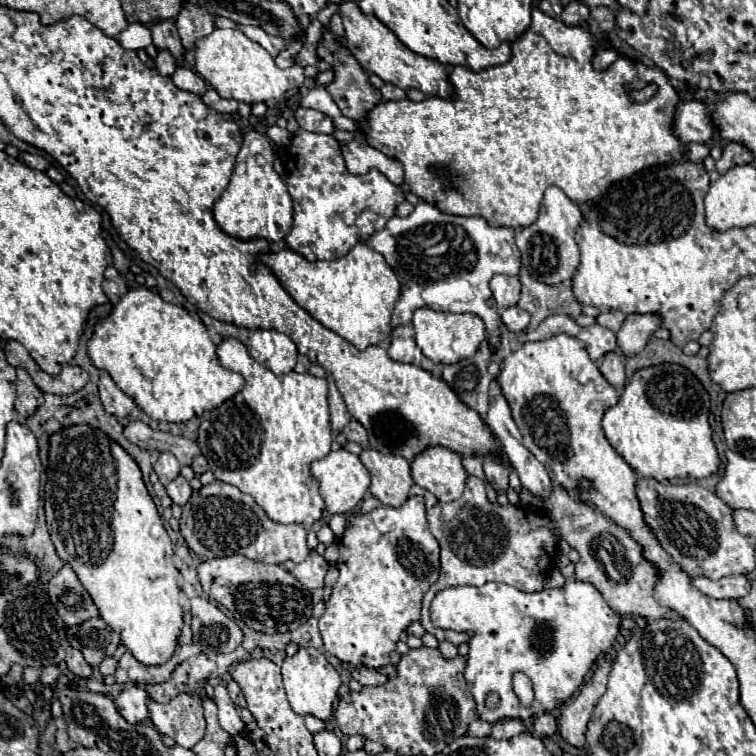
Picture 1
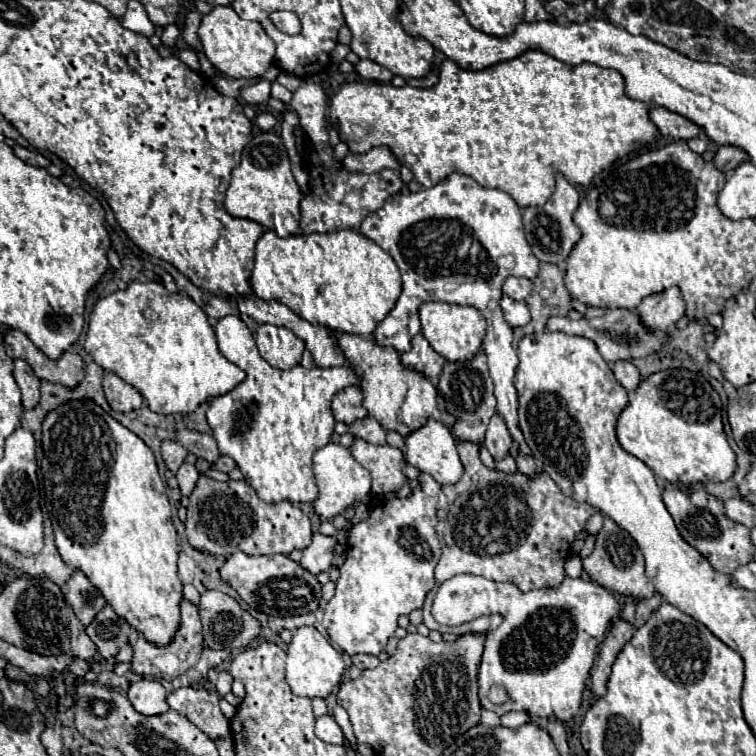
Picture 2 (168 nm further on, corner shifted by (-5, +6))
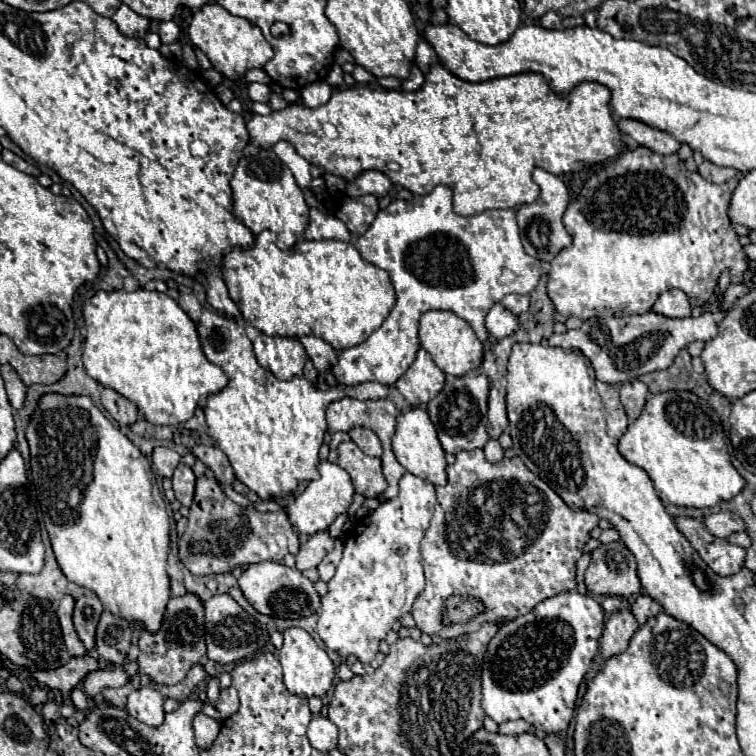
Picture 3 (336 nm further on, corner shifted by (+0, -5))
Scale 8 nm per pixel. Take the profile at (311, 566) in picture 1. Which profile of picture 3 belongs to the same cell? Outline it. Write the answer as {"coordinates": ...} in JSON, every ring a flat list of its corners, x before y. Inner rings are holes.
{"coordinates":[[318,532,318,534,312,534,302,546,300,546,300,552,296,554,296,568,300,572,304,570,310,570,310,568,316,568,324,556,328,552,332,552,334,548,334,540,328,536,328,532]]}

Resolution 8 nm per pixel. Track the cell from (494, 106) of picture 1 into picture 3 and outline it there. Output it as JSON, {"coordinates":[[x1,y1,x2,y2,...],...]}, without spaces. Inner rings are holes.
{"coordinates":[[442,64,430,68,418,92,370,90,364,84,356,84,346,90,334,90,330,100,314,110,290,104,270,116,254,114,248,122,248,132,250,142,260,148,274,146,280,140,292,142,298,154,310,164,318,164,326,172,346,180,372,168,388,174,392,182,414,194,428,194,438,184,452,186,454,212,460,216,480,214,490,208,520,208,522,204,536,202,540,198,540,188,532,182,532,170,536,166,554,176,576,174,596,162,612,160,626,148,610,110,610,90,604,84,582,82,566,96,558,96,538,72,522,72,472,84,450,74],[388,160,398,162,400,170,384,170]]}

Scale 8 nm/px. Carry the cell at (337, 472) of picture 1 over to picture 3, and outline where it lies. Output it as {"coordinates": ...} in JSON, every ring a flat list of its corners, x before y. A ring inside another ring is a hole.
{"coordinates":[[324,460,324,462,320,462,318,472,320,472,320,478,308,482,306,490,304,490,302,494,298,494,294,500,290,500,290,504,286,504,286,507,282,507,278,502,272,500,254,503,254,508,261,512,286,510,288,516,290,516,290,522,294,524,294,528,296,528,300,534,306,534,306,536,312,536,312,534,322,532,322,530,328,530,328,526,330,526,340,514,348,512,348,508,350,508,350,504,352,504,352,498,354,498,354,494,356,494,356,488,354,488,354,482,352,482,350,474,348,474,346,470,342,470,338,464,332,464,332,462]]}

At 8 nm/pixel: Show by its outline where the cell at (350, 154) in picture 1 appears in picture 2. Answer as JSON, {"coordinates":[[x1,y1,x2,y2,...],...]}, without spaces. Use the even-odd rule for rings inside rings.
{"coordinates":[[373,147,371,151,361,155,349,153,343,159,343,165,351,173,377,173,381,169,399,169,399,161,387,147]]}

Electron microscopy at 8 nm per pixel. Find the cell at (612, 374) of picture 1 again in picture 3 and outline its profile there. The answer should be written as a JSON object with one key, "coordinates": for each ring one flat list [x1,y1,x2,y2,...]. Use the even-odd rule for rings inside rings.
{"coordinates":[[628,380,624,384,620,384,620,400,626,408,628,420,636,420,636,416,640,416,642,408,644,408,644,400,648,396,648,386,640,380]]}

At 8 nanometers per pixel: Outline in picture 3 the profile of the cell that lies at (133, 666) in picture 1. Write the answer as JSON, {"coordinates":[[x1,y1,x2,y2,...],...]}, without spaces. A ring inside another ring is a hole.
{"coordinates":[[194,594,186,596,172,596,164,614,162,628,156,634,150,634,142,630,138,640,140,656,138,666,140,672,144,672,152,682,172,686,186,678,188,670,200,662,200,658,206,654,204,644,204,608,202,602]]}

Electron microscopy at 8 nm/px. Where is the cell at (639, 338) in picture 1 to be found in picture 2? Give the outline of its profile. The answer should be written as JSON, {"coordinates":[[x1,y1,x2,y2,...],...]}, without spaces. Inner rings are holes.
{"coordinates":[[669,287,661,293,653,293,637,307,641,321,653,331,667,331,685,315,685,301,677,287]]}

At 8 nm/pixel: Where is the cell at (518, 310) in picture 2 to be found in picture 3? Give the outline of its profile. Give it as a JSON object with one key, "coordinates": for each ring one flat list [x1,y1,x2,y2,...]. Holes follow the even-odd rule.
{"coordinates":[[494,304,486,316,486,328,496,340,502,340,518,330,518,316,508,312,502,304]]}

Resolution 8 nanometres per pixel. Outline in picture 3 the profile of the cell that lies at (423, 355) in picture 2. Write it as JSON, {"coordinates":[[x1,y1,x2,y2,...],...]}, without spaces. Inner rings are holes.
{"coordinates":[[418,350,414,364,400,376,396,388,410,404,428,404,444,386,444,372,432,362,426,350]]}

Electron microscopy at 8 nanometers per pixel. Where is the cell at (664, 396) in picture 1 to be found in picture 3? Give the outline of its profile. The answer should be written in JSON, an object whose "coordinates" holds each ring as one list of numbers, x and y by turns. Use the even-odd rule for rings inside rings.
{"coordinates":[[670,390,648,396,642,414,632,424,628,424,628,430,622,434,618,450,630,464,646,470,656,492,676,506,712,508,722,500,734,498,744,488,744,478,732,466,730,456,726,452,724,432,718,414,706,400,698,398,694,392]]}

